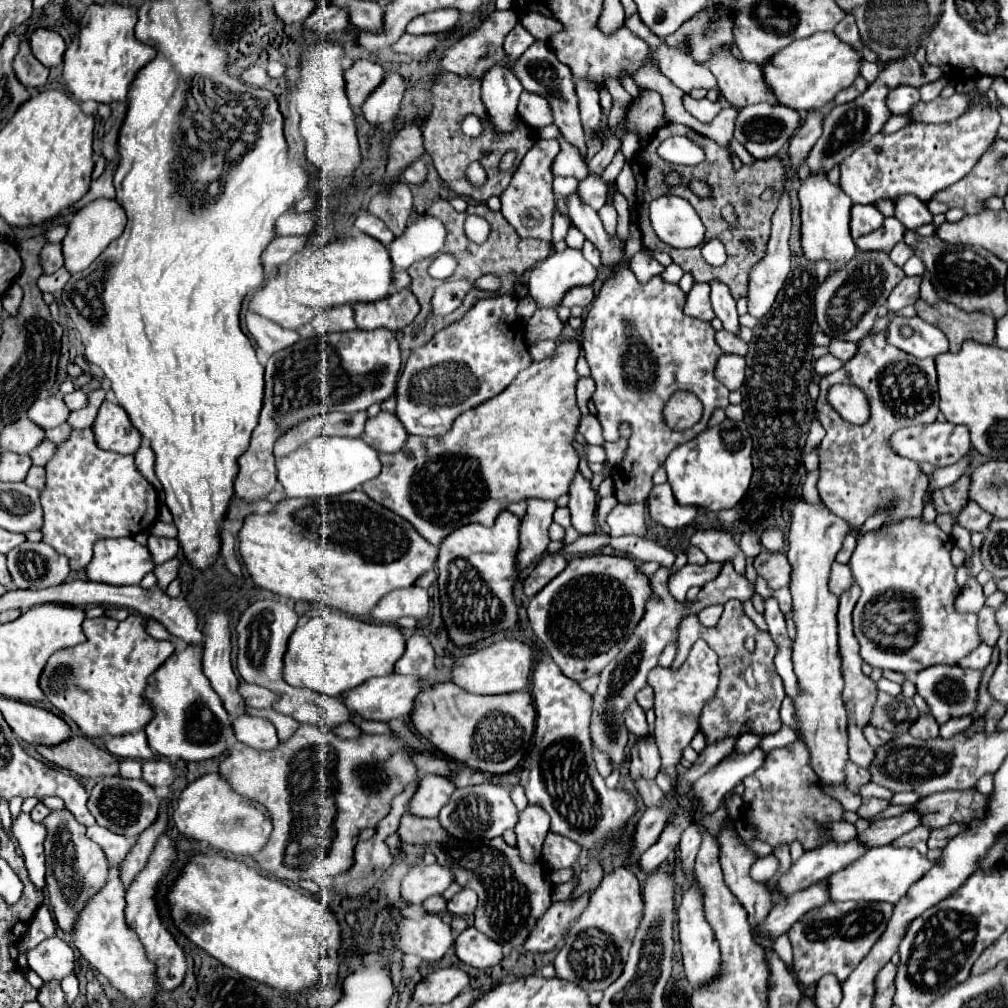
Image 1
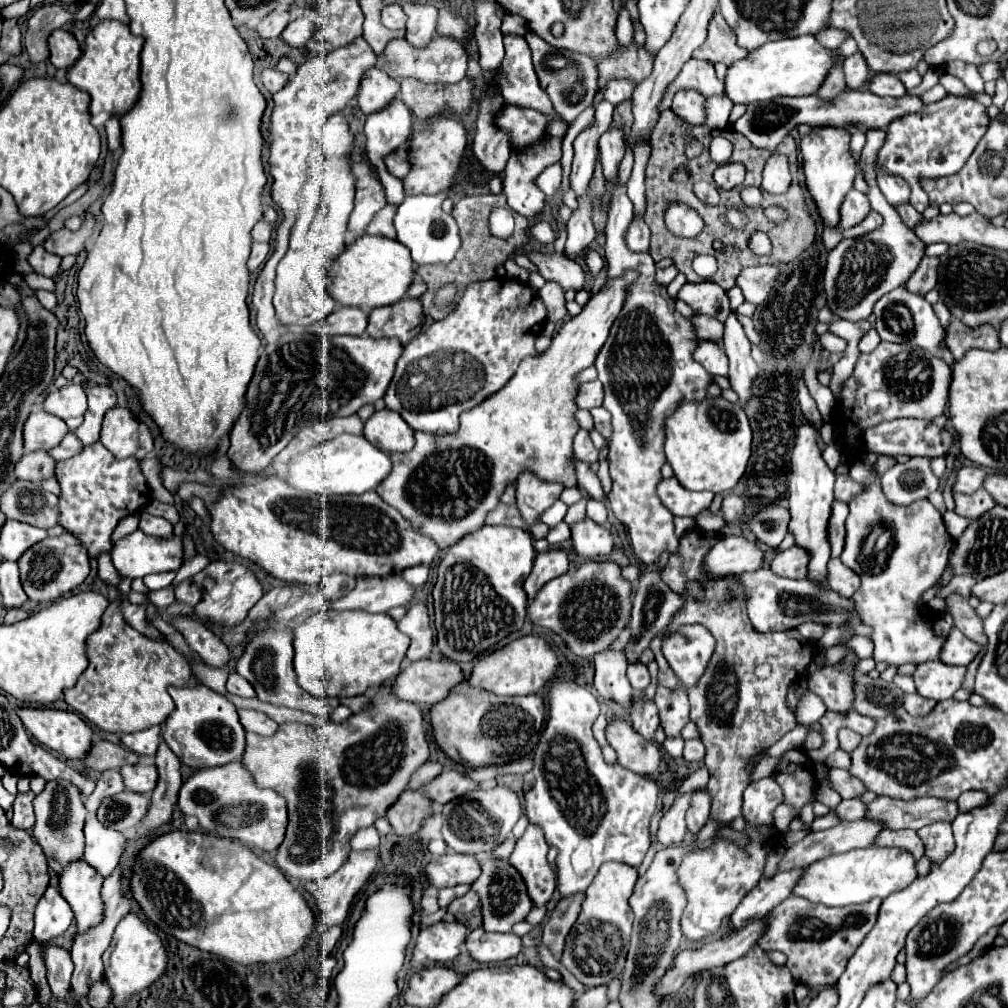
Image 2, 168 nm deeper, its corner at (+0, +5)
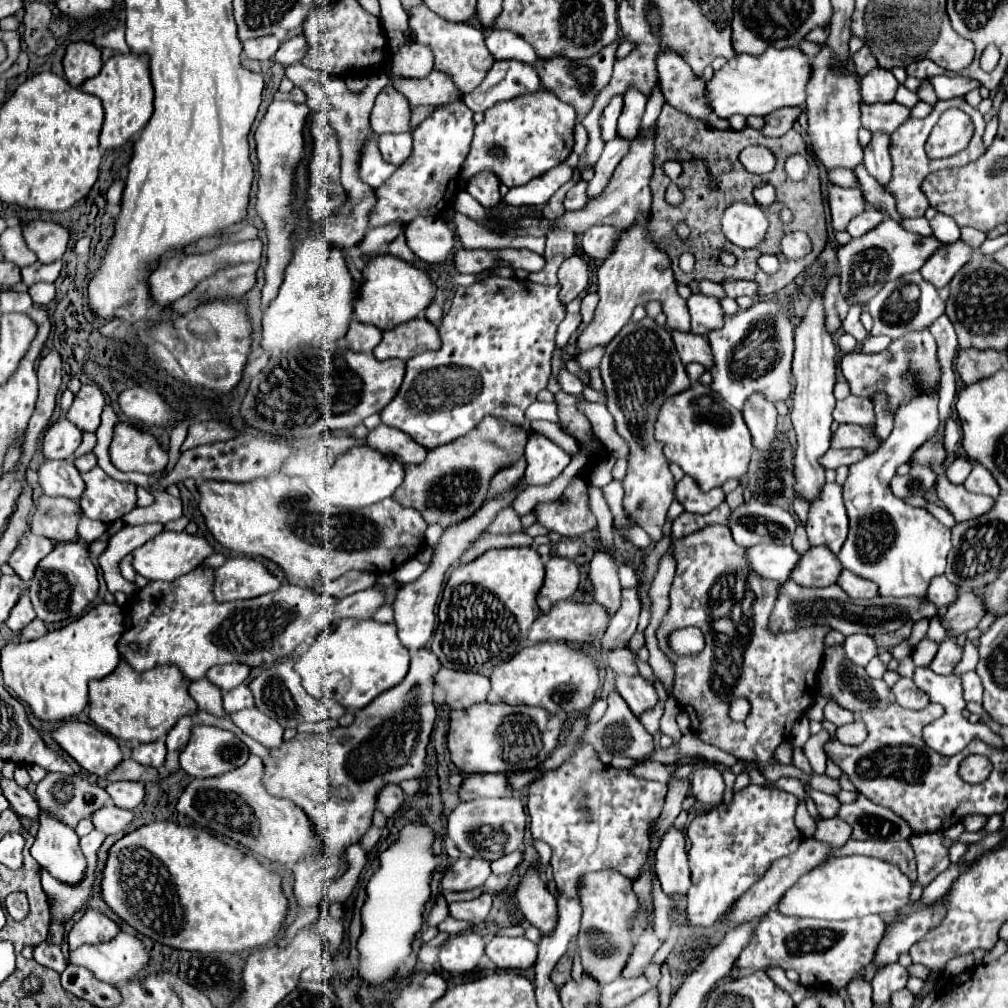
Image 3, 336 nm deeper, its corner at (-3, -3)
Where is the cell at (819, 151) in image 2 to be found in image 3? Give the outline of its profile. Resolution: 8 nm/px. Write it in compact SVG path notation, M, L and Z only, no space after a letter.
M827 46L817 54L813 60L813 78L809 80L809 98L805 102L809 128L807 136L811 142L811 150L815 158L827 168L851 168L855 170L863 162L863 148L857 142L857 130L861 126L859 122L859 104L861 104L861 92L855 76L849 72L835 74L831 70L833 56Z

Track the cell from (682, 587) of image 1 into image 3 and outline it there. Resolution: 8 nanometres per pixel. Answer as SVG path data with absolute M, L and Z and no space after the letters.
M757 544L745 548L745 560L753 568L753 572L765 580L785 582L789 572L799 560L799 554L791 546L777 544Z

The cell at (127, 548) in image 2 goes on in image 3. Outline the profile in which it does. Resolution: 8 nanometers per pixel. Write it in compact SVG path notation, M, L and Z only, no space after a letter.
M167 532L145 542L133 550L133 568L139 576L147 580L177 580L179 576L195 570L207 556L213 554L213 548L201 536L189 536L187 532Z

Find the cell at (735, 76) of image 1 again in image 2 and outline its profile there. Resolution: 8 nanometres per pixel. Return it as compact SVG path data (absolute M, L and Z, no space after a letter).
M716 10L714 18L710 20L710 30L706 36L706 42L694 50L694 58L706 60L706 62L724 62L730 66L736 60L746 58L746 50L736 44L736 34L730 30L722 14Z

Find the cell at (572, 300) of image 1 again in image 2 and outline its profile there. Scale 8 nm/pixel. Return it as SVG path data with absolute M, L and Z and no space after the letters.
M524 252L524 254L546 280L558 282L564 290L570 290L570 288L582 290L584 288L586 278L584 278L582 266L578 262L568 260L562 254L542 254L542 252Z

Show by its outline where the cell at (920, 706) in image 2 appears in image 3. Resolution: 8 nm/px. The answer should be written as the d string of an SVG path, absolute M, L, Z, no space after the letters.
M901 678L891 690L899 706L905 706L911 710L923 710L929 704L929 696L921 694L921 690L917 690L913 680L909 678Z

